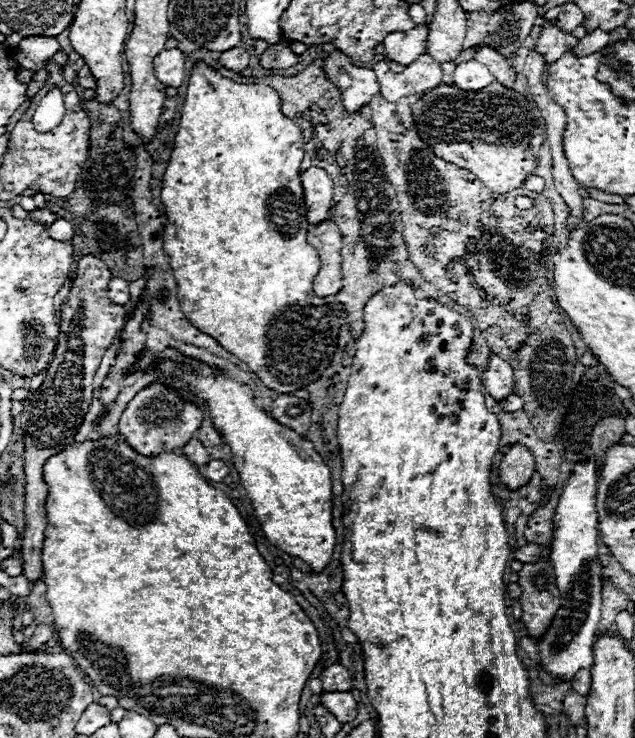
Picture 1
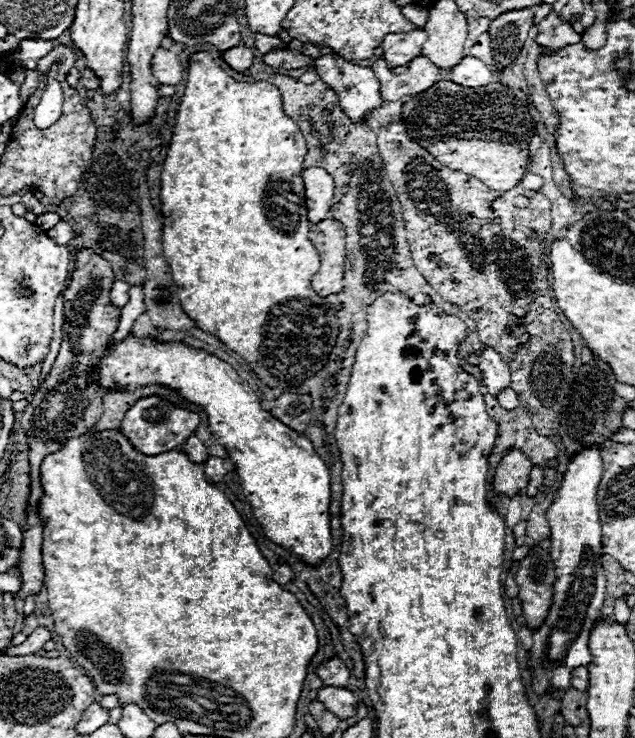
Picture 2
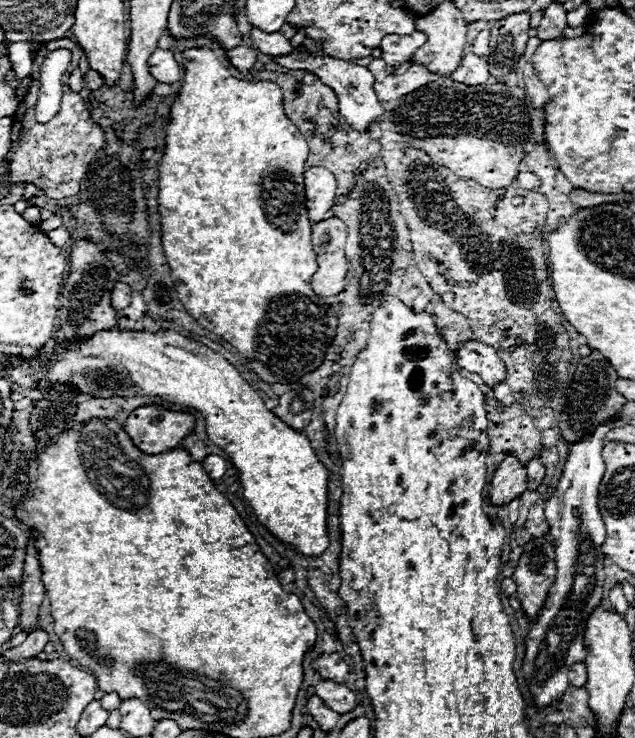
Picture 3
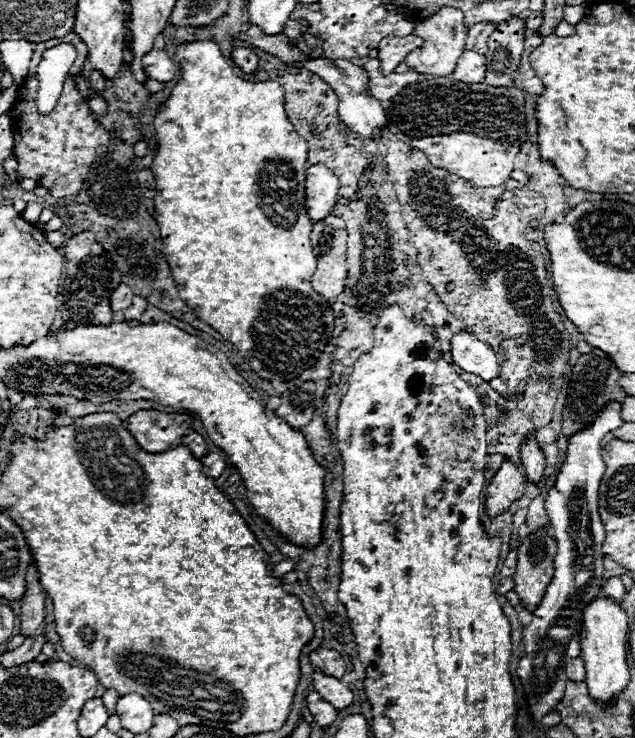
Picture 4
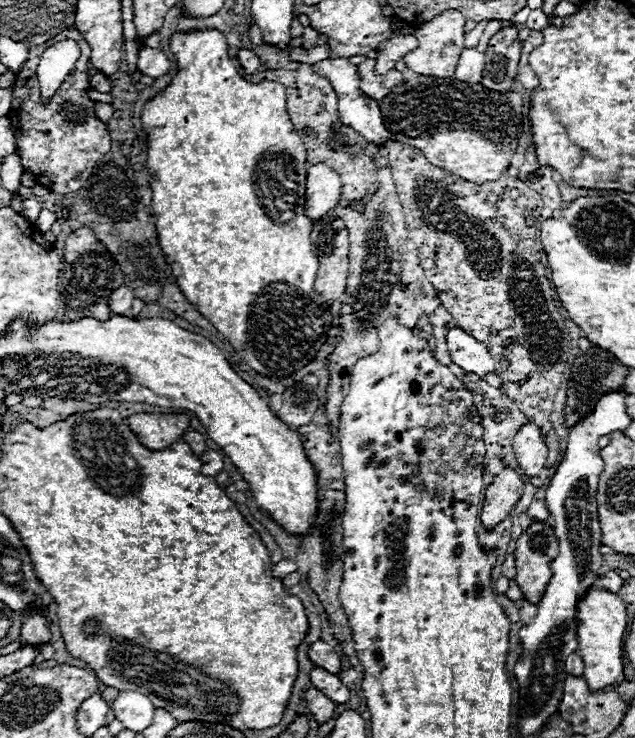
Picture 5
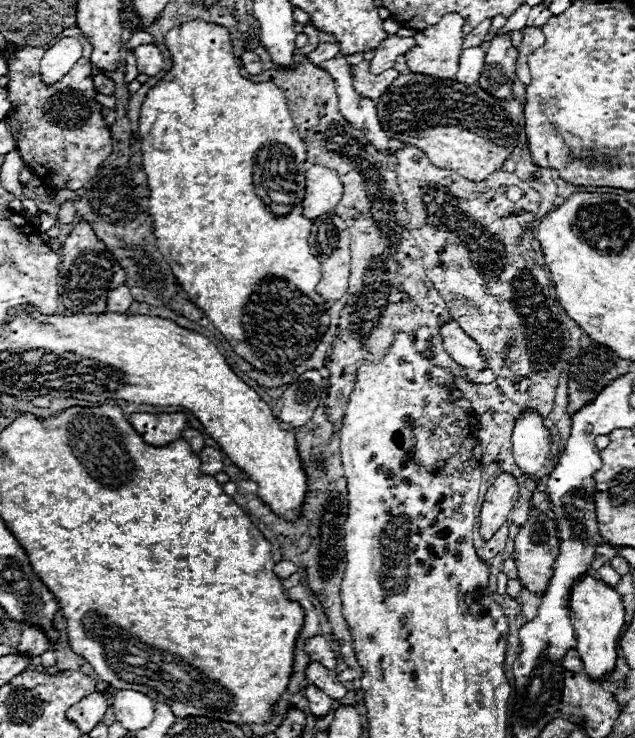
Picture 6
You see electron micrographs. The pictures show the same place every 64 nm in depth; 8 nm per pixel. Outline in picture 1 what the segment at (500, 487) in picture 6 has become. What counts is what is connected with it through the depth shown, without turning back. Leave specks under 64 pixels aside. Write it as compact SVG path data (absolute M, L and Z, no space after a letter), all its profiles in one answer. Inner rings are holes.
M514 444L502 458L500 468L500 484L506 486L508 490L516 490L524 484L528 484L528 480L534 474L534 458L532 454L522 446L522 444Z

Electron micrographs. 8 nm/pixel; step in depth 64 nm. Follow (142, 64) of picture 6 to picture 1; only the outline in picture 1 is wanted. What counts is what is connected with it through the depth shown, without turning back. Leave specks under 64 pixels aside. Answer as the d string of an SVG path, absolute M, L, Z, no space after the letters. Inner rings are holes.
M178 48L164 50L154 60L154 72L156 78L164 86L178 88L184 82L184 54Z

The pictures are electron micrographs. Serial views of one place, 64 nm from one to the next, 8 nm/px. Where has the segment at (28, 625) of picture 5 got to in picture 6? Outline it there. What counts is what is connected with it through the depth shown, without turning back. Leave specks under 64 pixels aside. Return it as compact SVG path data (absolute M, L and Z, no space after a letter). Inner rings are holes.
M26 628L22 632L20 644L18 644L18 652L24 652L24 656L36 658L36 656L42 656L48 648L50 648L50 642L46 640L46 636L40 630Z

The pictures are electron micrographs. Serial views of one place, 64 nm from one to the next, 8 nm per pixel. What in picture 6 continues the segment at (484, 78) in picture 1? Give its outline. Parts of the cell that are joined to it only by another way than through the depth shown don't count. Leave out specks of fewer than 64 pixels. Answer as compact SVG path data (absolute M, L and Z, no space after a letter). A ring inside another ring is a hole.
M482 46L464 48L460 54L460 66L458 66L456 80L462 84L474 84L478 82L482 68L484 68L484 48Z

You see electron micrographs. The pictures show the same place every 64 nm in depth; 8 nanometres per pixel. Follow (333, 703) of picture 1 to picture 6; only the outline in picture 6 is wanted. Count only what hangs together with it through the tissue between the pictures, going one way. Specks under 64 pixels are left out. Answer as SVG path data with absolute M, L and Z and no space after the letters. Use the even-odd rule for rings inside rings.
M310 662L306 666L306 678L308 678L310 684L318 686L320 690L324 690L324 694L332 696L334 700L346 696L346 688L342 686L342 682L338 682L336 672L334 670L328 670L320 662Z

